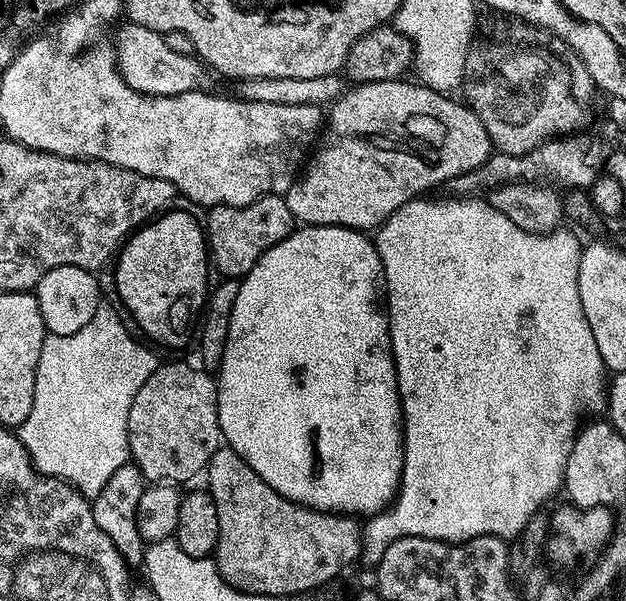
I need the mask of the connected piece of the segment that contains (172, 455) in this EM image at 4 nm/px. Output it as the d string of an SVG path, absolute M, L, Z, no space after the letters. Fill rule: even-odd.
M161 363L154 374L146 378L142 390L134 394L128 419L128 455L131 463L144 475L145 481L180 482L176 480L188 480L199 472L201 475L207 469L210 458L222 446L215 379L203 367L195 367Z

